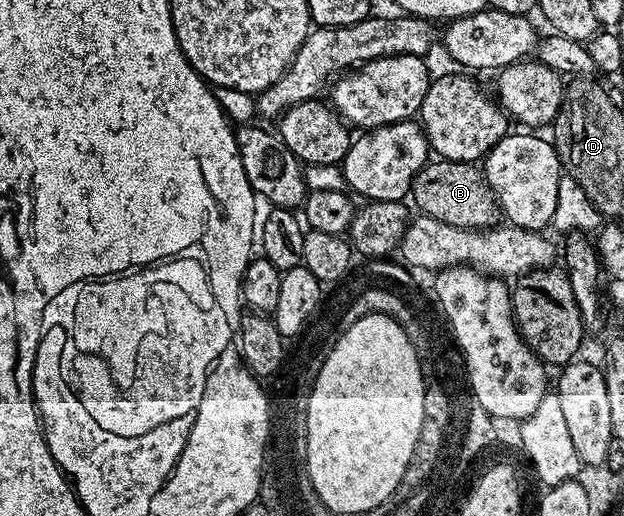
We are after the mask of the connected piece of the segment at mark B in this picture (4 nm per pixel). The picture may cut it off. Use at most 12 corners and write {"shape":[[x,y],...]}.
{"shape":[[429,161],[412,182],[419,214],[489,229],[500,202],[476,163]]}

